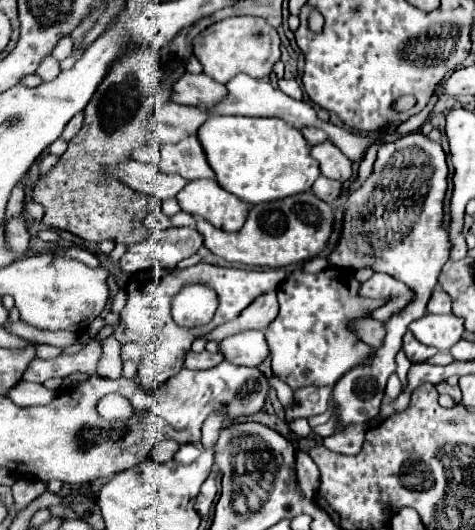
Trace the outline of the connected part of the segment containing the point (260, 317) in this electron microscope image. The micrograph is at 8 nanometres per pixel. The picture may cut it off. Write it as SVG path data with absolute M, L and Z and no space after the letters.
M276 291L262 293L262 297L256 297L252 301L252 305L246 311L242 311L234 321L212 329L210 333L202 335L202 339L204 341L222 341L224 337L234 335L234 333L244 331L244 329L266 329L268 323L274 321L276 315L278 315Z

